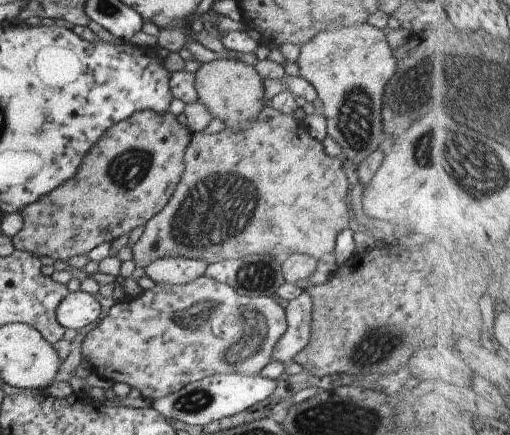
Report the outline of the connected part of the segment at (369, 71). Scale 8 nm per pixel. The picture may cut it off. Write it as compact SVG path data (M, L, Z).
M365 22L335 31L322 31L299 48L297 68L321 101L319 114L325 120L327 135L341 147L346 164L355 167L378 144L382 124L380 110L384 86L395 72L392 50L385 41L386 30Z

